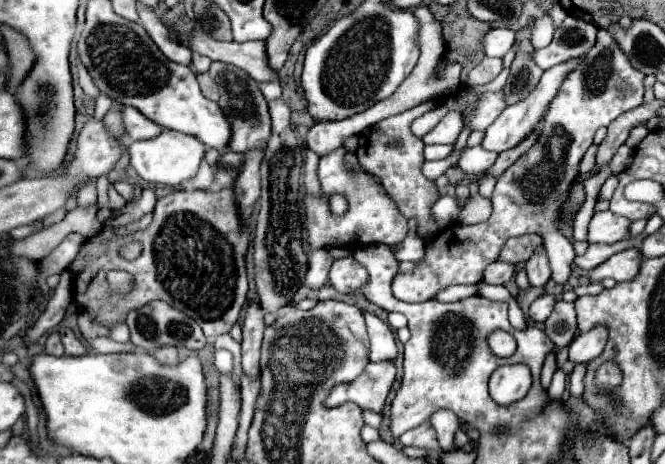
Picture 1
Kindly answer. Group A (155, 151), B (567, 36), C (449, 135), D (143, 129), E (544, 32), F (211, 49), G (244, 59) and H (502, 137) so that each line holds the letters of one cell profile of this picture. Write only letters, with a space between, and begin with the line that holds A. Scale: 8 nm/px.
A
B
C
D
E
F G
H

